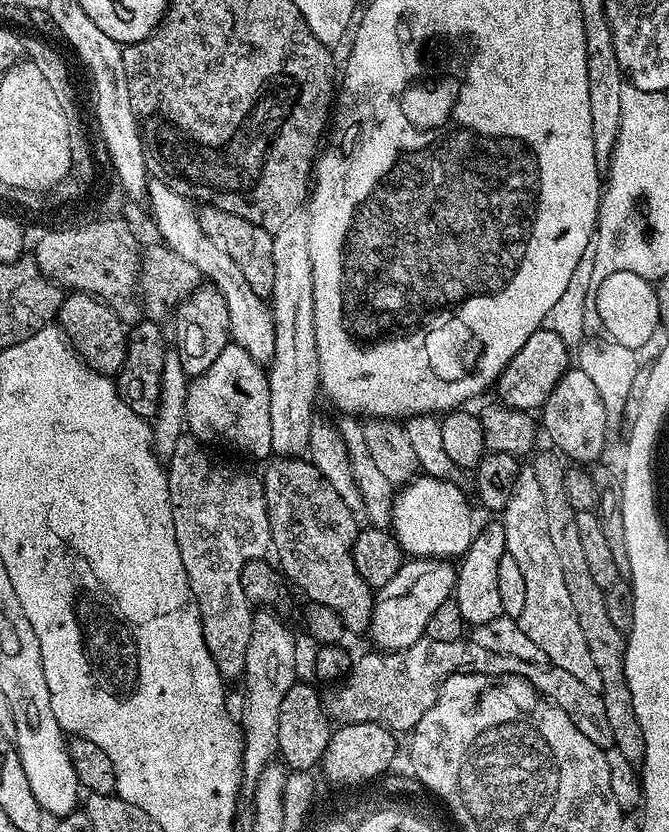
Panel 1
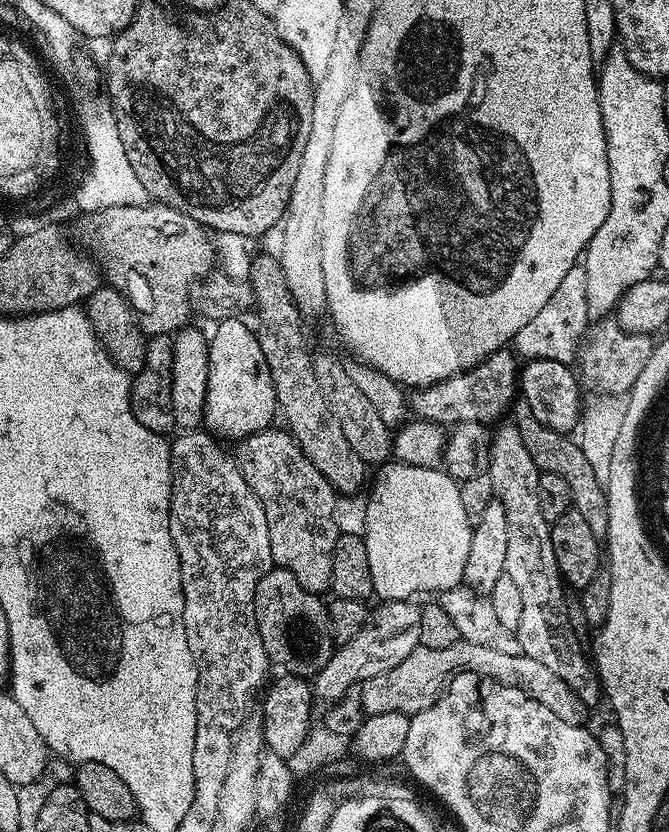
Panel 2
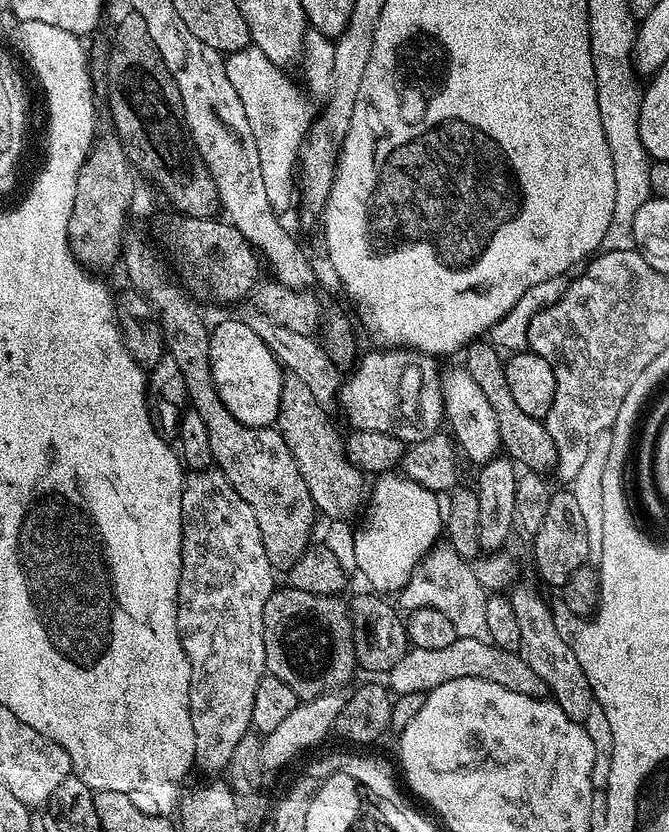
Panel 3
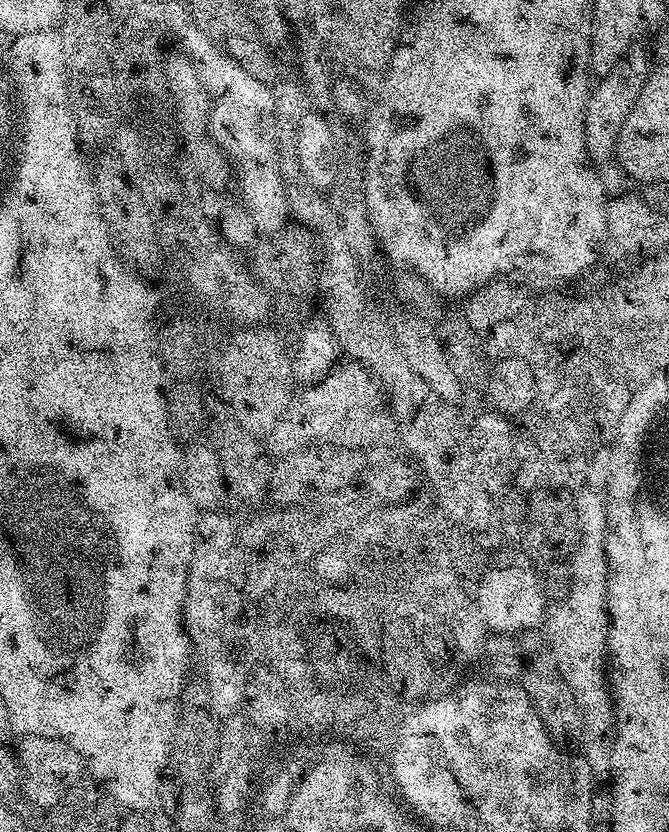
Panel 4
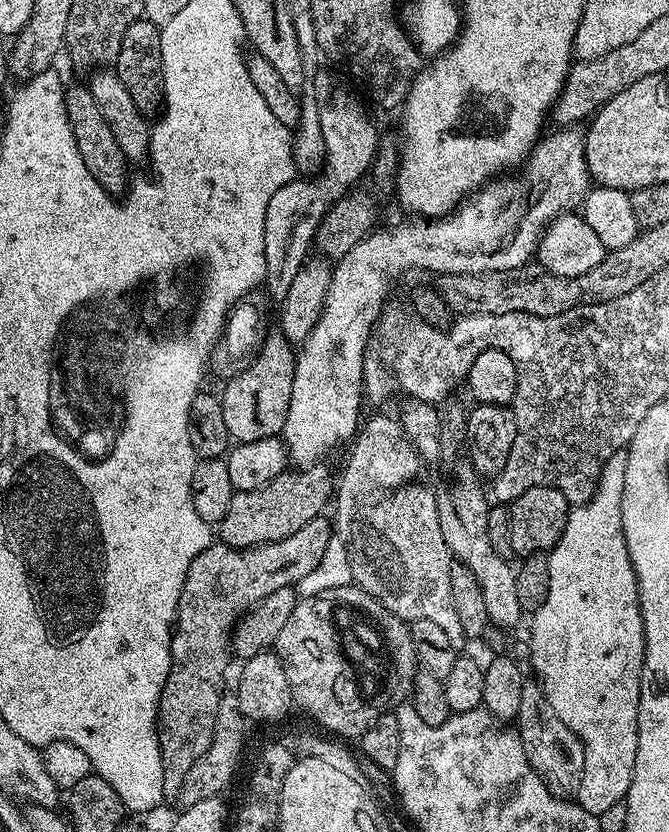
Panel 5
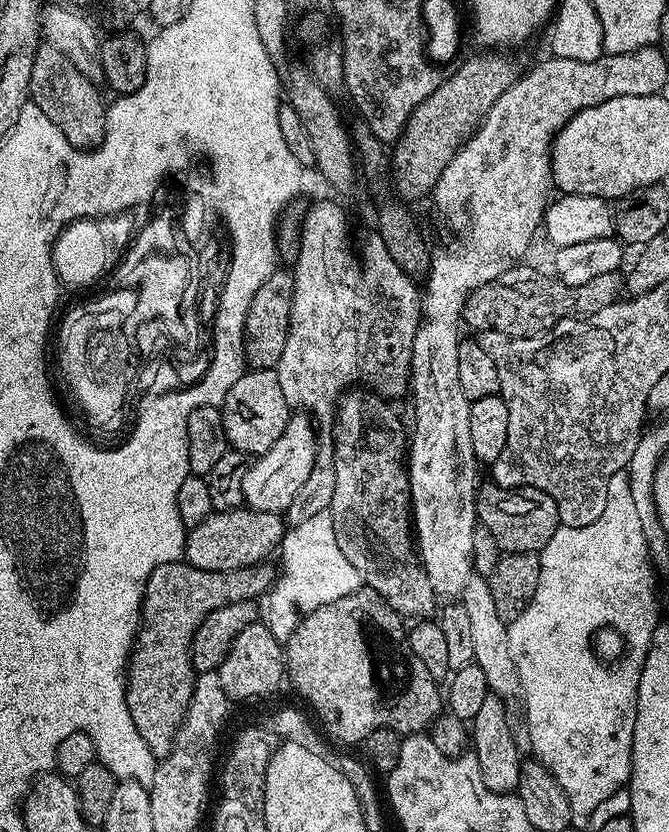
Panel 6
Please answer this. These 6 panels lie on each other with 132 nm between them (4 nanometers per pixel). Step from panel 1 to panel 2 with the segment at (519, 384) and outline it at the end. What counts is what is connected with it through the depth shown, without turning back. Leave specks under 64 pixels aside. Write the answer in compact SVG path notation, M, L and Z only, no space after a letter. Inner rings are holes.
M511 351L491 352L487 360L478 362L465 372L452 376L437 384L429 384L426 388L413 391L410 396L410 408L417 417L435 424L451 426L462 420L488 424L492 420L499 421L504 411L513 407L518 396L520 368L517 357Z

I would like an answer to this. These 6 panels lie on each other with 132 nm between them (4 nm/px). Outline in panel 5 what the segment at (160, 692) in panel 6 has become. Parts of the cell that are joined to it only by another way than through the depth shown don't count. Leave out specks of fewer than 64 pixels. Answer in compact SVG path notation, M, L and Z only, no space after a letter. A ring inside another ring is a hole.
M317 518L306 522L306 526L302 526L302 530L296 531L295 534L290 534L290 538L282 538L273 544L259 544L256 548L232 548L223 542L213 542L206 550L202 550L202 554L198 554L198 558L194 558L194 562L190 562L172 634L172 669L160 695L160 709L156 715L165 797L175 797L183 786L192 764L208 753L214 734L217 685L220 685L220 678L229 671L230 637L240 617L252 611L257 604L262 604L263 600L275 591L288 590L299 585L300 580L306 578L306 574L310 574L310 570L314 570L318 562L322 562L322 554L326 554L328 542L333 536L329 521L327 524L324 518Z

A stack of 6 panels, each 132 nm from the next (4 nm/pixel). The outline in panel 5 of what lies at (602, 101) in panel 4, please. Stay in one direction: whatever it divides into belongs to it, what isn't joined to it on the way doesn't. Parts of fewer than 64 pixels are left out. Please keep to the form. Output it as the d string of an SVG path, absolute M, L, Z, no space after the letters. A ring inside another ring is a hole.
M564 126L555 130L556 132L554 134L547 133L543 135L540 140L537 141L535 147L529 151L528 158L525 160L521 169L521 172L523 172L520 178L510 178L511 176L497 177L477 189L476 192L473 193L472 198L465 199L465 201L457 207L455 212L449 213L445 217L428 220L426 224L428 232L426 232L426 236L424 236L424 272L430 274L436 272L435 274L441 276L446 273L484 273L497 272L498 270L512 270L525 267L531 261L529 259L535 257L535 254L539 251L540 240L545 229L548 228L557 217L563 215L565 212L577 209L583 203L585 194L587 194L592 187L589 168L586 166L585 162L585 131L578 126Z

